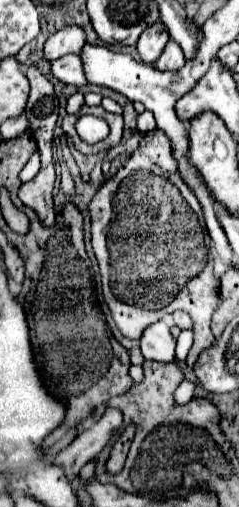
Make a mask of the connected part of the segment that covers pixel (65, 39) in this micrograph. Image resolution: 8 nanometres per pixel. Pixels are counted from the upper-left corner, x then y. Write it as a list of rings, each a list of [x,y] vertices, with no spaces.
[[[78,25],[62,27],[54,35],[50,35],[48,41],[44,43],[44,59],[54,61],[68,53],[80,53],[84,43],[86,43],[86,35],[84,35],[82,27],[78,27]]]

